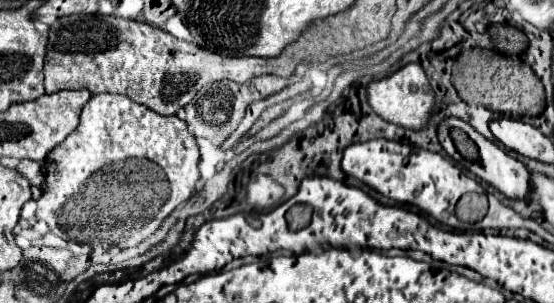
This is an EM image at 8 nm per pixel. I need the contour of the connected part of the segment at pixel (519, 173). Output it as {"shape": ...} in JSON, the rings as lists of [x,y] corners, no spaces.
{"shape":[[[453,119],[453,129],[461,129],[461,131],[465,131],[465,133],[475,141],[475,145],[479,147],[479,155],[481,155],[481,159],[479,159],[477,163],[465,161],[465,159],[457,153],[457,149],[455,149],[455,145],[453,145],[451,139],[439,139],[441,145],[443,145],[443,149],[445,149],[445,151],[447,151],[457,163],[461,163],[467,171],[471,171],[471,173],[477,175],[481,181],[489,183],[491,187],[495,187],[497,191],[501,191],[501,193],[503,193],[505,197],[509,197],[509,199],[525,199],[525,201],[531,199],[531,195],[533,195],[533,191],[531,191],[531,171],[529,171],[519,159],[507,155],[499,145],[495,145],[493,141],[485,139],[483,135],[479,135],[469,123],[465,123],[465,121],[461,121],[461,119]]]}

